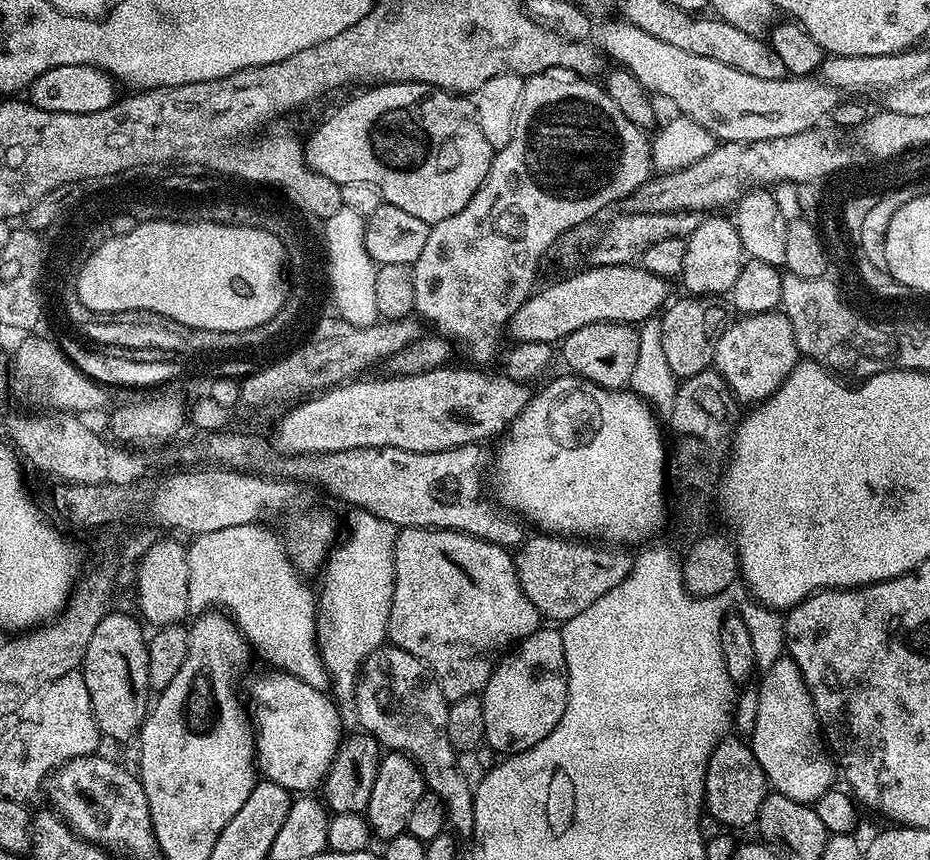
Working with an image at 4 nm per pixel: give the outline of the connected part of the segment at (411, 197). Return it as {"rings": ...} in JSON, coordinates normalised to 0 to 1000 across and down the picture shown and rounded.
{"rings":[[[442,95],[438,98],[405,98],[392,101],[384,107],[387,108],[384,112],[376,113],[367,126],[359,127],[337,151],[335,159],[329,163],[327,186],[331,190],[331,193],[338,197],[339,200],[344,200],[351,207],[355,207],[360,214],[368,215],[374,212],[400,214],[409,223],[412,236],[428,240],[428,244],[437,244],[437,249],[445,249],[445,253],[454,253],[454,258],[458,258],[462,263],[492,249],[492,244],[497,244],[497,240],[501,240],[501,235],[505,235],[505,230],[510,230],[514,216],[518,216],[518,212],[529,192],[531,180],[531,173],[527,170],[527,165],[523,165],[523,159],[518,157],[518,151],[514,148],[511,120],[499,109],[466,105],[459,98],[445,98]]]}

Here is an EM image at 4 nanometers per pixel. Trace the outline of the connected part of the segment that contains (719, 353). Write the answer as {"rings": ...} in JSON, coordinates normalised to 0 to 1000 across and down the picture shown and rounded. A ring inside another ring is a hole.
{"rings":[[[842,362],[817,363],[784,376],[770,399],[769,431],[787,452],[792,466],[820,467],[839,452],[841,443],[857,424],[857,402],[854,384]]]}

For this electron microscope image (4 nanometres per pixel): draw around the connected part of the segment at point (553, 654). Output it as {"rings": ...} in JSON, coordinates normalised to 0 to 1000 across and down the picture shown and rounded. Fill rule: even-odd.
{"rings":[[[582,728],[576,731],[574,737],[570,737],[565,744],[558,745],[545,760],[539,762],[533,777],[527,784],[527,788],[523,793],[518,806],[518,822],[520,824],[520,859],[522,866],[526,865],[533,874],[542,874],[538,877],[554,877],[565,874],[573,870],[578,863],[583,863],[583,858],[587,858],[587,853],[591,853],[591,849],[596,849],[596,844],[600,844],[600,840],[604,835],[604,830],[609,826],[609,816],[611,815],[611,787],[606,779],[606,748],[604,747],[604,734],[601,729]]]}

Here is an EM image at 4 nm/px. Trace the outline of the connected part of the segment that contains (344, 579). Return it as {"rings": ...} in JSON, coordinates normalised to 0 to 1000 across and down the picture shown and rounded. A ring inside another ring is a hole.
{"rings":[[[378,593],[375,597],[374,629],[367,637],[360,636],[352,648],[353,666],[348,670],[348,685],[342,688],[340,737],[348,769],[357,779],[386,778],[391,766],[417,744],[417,715],[424,686],[424,635],[428,617],[426,610],[390,593]]]}

